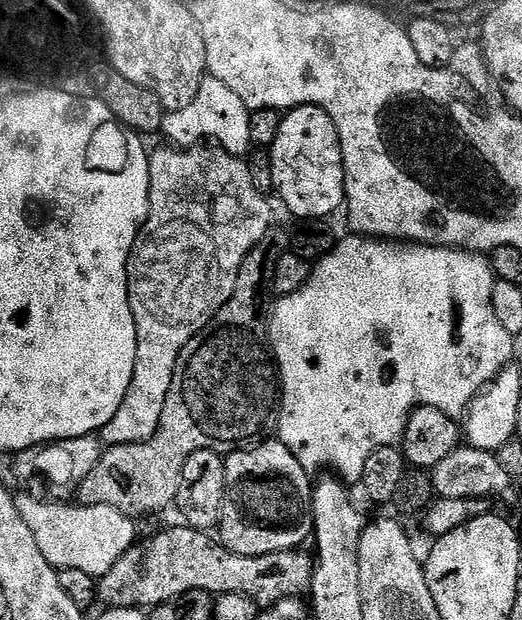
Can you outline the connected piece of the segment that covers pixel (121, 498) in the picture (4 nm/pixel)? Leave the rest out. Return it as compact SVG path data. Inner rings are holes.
M164 406L154 436L131 444L112 444L77 486L78 503L113 506L127 516L140 518L176 503L185 470L183 461L183 406Z

